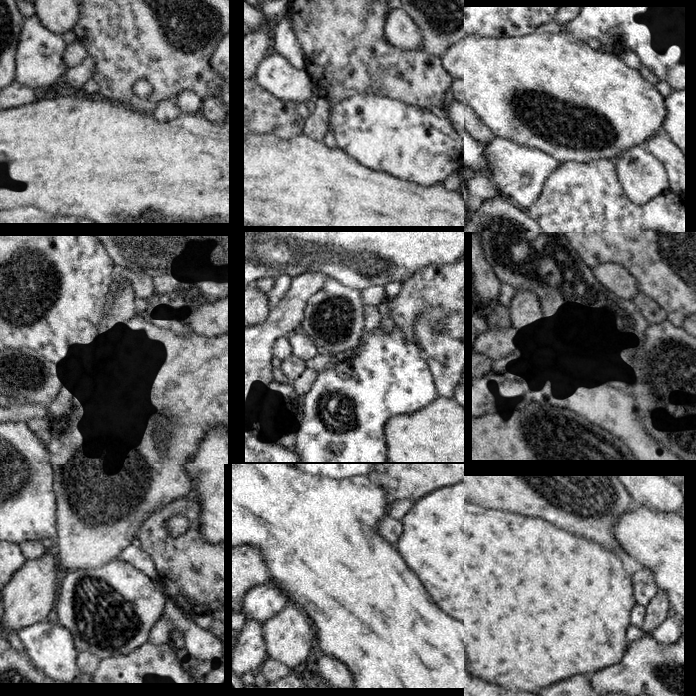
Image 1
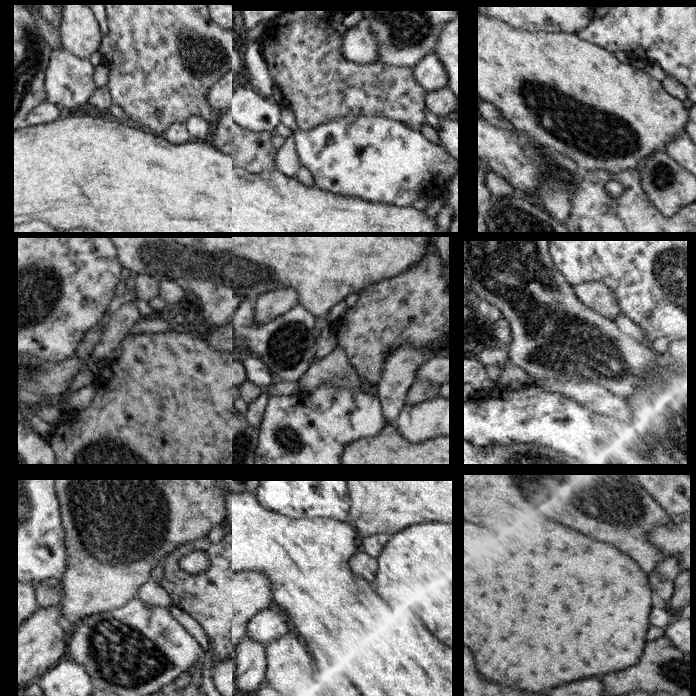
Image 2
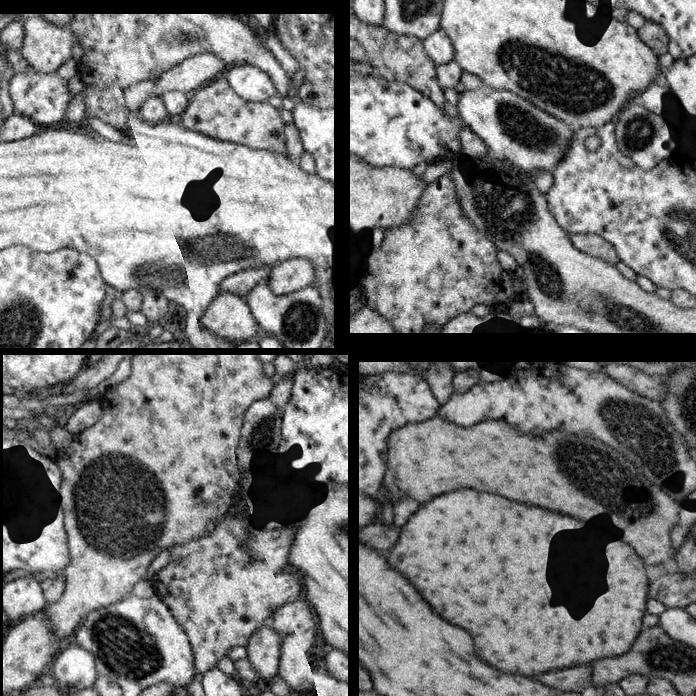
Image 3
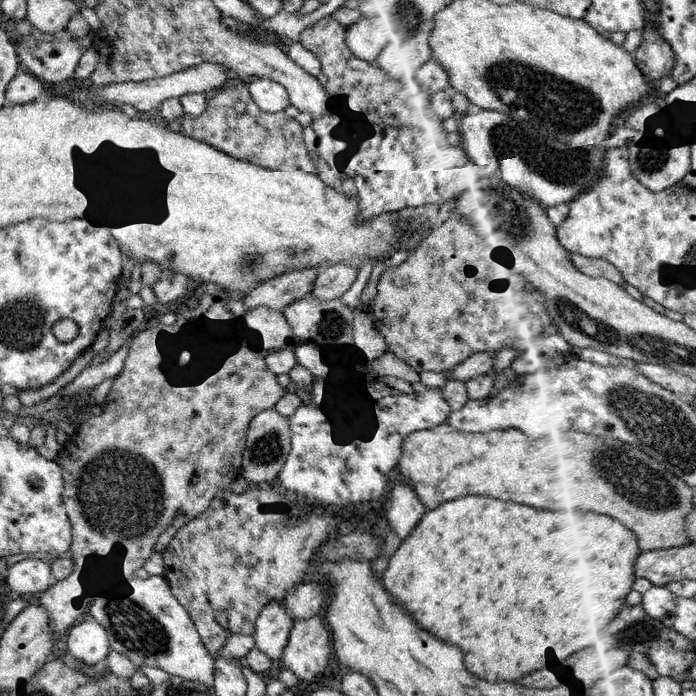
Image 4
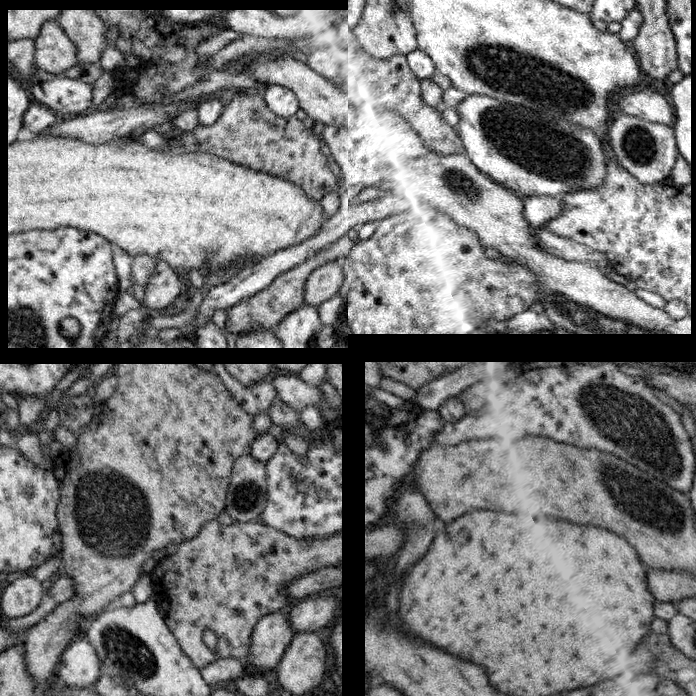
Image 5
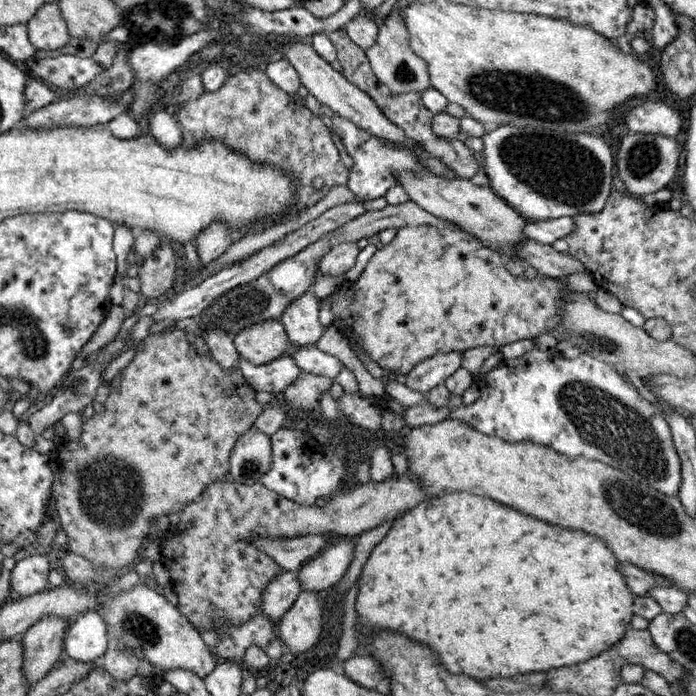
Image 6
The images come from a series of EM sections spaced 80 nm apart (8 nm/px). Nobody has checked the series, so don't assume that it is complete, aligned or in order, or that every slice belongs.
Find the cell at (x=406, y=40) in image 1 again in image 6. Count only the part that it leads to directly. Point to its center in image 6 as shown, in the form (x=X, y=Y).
(x=364, y=31)

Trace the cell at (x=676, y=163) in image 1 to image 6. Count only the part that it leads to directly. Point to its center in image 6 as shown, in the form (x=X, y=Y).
(x=652, y=118)

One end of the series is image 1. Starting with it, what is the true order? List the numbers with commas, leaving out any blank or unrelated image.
1, 2, 3, 4, 5, 6

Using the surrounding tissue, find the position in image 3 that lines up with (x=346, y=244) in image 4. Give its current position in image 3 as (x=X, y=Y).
(x=310, y=232)

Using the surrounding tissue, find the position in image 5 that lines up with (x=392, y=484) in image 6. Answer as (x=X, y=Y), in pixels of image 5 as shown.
(x=417, y=510)

